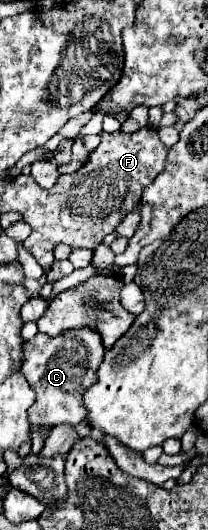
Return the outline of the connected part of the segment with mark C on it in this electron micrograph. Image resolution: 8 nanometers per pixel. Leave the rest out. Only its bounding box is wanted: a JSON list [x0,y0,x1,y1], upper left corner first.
[22,328,104,426]

